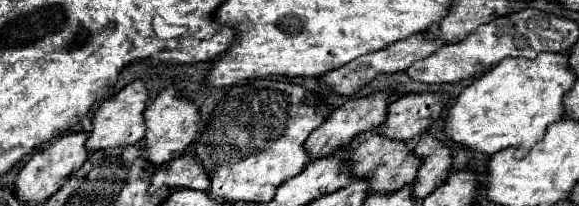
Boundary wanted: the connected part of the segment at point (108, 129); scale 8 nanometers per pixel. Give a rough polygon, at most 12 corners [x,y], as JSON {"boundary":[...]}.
{"boundary":[[141,80],[105,100],[89,150],[135,144],[145,136],[149,90]]}

